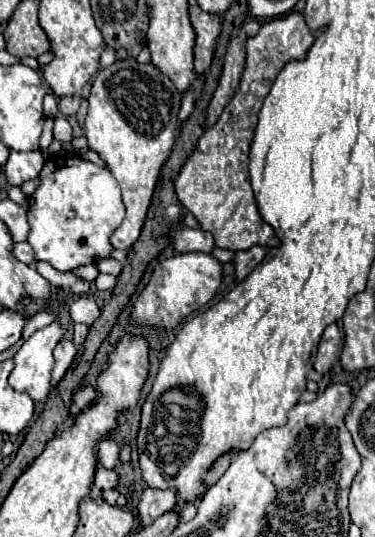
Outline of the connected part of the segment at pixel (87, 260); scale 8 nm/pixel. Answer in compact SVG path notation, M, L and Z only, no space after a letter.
M69 158L65 164L47 164L41 170L41 186L31 196L29 224L31 232L27 242L35 250L35 260L47 260L59 270L73 270L91 264L97 256L111 254L109 236L123 222L125 206L121 200L117 180L101 166L83 158Z

